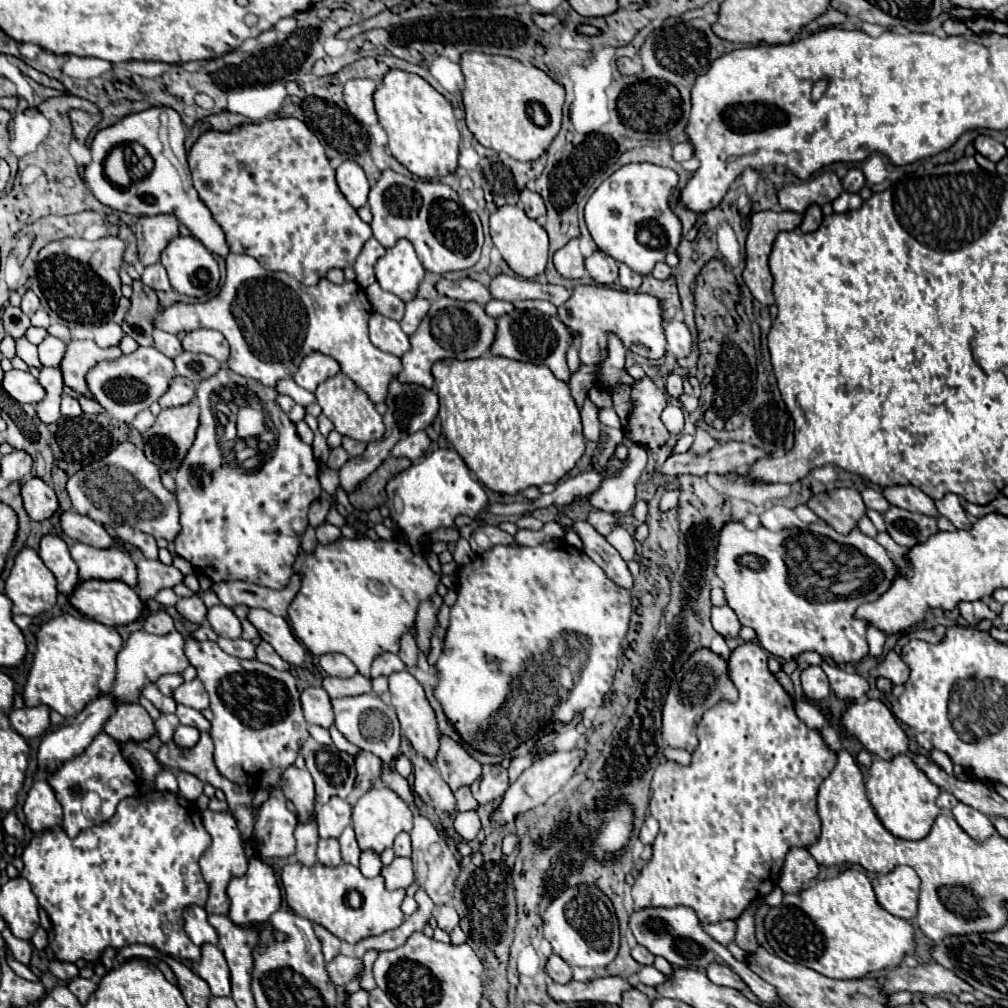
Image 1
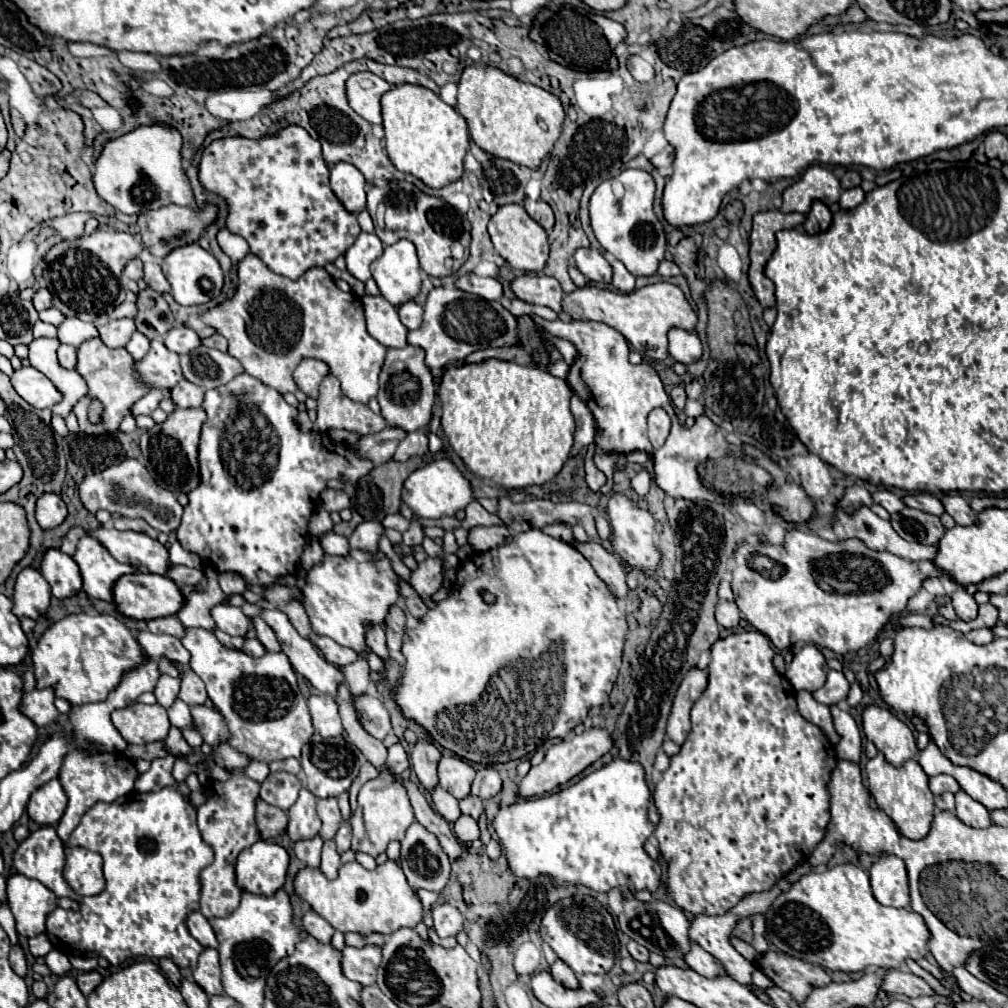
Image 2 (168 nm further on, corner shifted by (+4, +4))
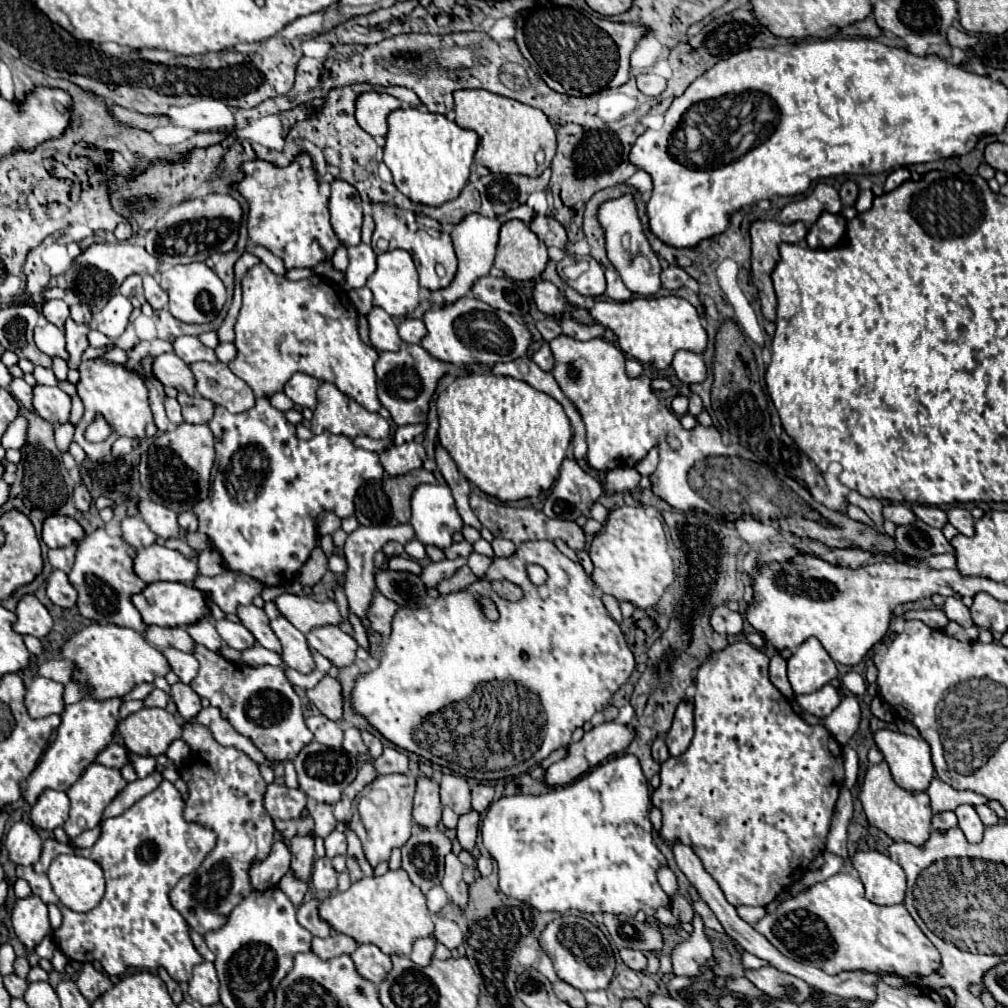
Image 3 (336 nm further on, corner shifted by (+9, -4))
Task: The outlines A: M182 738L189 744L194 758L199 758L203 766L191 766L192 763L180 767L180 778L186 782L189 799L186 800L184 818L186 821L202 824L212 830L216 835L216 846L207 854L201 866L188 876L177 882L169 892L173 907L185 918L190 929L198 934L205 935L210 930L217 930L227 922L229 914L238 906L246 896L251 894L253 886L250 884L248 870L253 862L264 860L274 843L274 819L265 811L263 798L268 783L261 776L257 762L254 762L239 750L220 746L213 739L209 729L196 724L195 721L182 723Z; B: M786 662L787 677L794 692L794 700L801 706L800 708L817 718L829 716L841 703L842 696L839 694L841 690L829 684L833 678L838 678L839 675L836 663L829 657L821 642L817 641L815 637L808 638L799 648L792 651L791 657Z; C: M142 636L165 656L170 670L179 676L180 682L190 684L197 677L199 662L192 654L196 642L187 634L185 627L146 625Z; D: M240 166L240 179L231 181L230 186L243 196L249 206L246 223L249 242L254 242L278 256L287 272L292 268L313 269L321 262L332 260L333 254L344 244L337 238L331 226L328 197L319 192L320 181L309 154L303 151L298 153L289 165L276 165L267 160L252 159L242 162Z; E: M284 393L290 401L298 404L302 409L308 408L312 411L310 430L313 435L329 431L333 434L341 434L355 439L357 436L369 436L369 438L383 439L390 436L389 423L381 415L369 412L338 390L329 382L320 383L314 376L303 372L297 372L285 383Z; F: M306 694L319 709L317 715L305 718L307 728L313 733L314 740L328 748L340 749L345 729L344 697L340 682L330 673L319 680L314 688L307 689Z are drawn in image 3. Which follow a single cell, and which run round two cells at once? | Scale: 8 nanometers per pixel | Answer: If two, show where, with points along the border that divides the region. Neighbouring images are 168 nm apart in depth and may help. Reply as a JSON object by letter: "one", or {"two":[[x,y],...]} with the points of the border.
{"A":"one","B":{"two":[[828,683],[810,693],[794,695]]},"C":{"two":[[160,650],[171,646],[191,653]]},"D":"one","E":{"two":[[320,383],[315,392],[317,403],[313,411]]},"F":{"two":[[319,713],[331,719],[342,724]]}}

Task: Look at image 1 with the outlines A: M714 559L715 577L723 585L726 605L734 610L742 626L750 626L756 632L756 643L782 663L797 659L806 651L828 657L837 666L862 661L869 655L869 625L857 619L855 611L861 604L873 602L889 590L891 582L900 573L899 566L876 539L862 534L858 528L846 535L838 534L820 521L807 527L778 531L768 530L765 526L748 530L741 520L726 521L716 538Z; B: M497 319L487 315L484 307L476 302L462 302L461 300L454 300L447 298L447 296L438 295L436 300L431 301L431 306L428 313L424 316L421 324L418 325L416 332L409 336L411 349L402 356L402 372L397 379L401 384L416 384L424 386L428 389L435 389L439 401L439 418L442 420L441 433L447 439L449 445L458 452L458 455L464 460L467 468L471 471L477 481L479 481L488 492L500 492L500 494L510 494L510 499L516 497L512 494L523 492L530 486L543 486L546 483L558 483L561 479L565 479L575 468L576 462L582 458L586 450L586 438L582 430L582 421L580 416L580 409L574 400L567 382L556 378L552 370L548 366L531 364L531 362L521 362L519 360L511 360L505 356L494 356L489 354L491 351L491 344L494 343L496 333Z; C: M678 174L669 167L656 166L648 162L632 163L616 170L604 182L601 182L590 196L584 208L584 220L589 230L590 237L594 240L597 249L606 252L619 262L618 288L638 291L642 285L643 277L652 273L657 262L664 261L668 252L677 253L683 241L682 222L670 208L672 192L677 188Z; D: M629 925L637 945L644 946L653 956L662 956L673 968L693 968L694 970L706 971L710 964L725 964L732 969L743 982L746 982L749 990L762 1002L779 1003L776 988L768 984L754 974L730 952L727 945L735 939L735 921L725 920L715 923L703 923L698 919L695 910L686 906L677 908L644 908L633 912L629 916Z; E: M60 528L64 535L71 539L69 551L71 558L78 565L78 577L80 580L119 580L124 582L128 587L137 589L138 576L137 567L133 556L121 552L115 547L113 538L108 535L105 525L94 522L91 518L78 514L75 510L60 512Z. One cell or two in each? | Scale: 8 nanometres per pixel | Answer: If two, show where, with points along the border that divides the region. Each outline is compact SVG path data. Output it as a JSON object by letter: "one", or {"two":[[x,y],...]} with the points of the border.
{"A":"one","B":{"two":[[488,355],[471,357],[469,359],[444,357],[437,360],[430,369],[434,387]]},"C":{"two":[[619,263],[625,263],[643,276]]},"D":{"two":[[703,923],[703,927],[717,941],[726,946]]},"E":{"two":[[72,542],[77,540],[96,547],[114,547]]}}

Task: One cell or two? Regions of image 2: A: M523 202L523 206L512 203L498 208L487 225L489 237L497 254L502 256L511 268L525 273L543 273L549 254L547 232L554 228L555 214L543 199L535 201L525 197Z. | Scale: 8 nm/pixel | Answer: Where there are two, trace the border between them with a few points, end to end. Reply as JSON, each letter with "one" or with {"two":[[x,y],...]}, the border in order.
{"A":{"two":[[523,206],[525,211],[546,233]]}}

